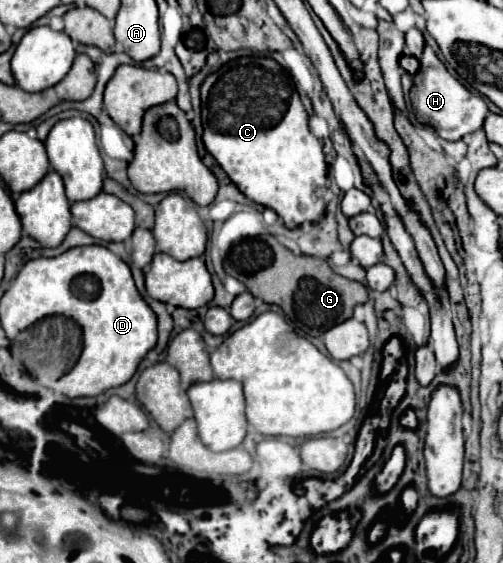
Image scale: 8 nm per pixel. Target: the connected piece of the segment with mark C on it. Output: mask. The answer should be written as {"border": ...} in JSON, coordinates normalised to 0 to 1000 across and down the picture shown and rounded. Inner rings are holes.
{"border":[[[539,103],[459,107],[408,139],[400,153],[400,206],[408,263],[423,274],[463,327],[495,355],[547,373],[571,405],[590,405],[602,394],[630,394],[646,384],[650,362],[642,345],[650,334],[650,288],[638,252],[610,224],[610,199],[575,139],[575,128]]]}

